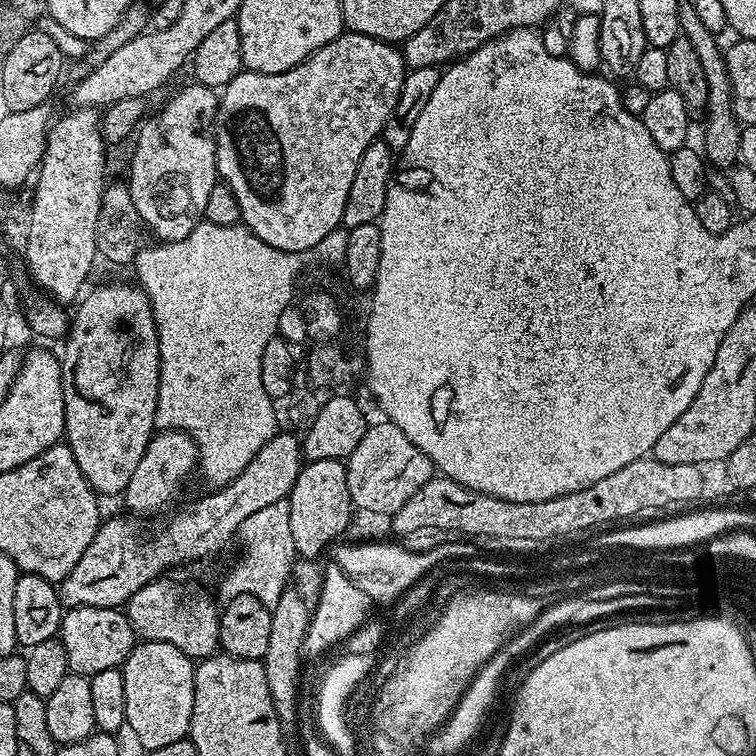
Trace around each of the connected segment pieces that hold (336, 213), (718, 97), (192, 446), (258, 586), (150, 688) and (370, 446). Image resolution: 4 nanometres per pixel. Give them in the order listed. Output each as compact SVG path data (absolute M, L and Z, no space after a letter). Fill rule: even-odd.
M347 30L341 32L338 38L334 38L334 42L326 42L326 46L314 50L314 54L307 56L301 64L282 74L258 74L241 70L219 93L214 131L216 133L216 170L219 179L228 185L234 198L238 198L238 210L244 227L258 234L262 242L278 250L305 254L315 250L318 242L326 238L326 234L341 227L344 223L346 198L350 194L350 185L354 183L354 174L358 174L358 161L362 159L362 153L366 150L366 146L370 146L370 142L381 139L386 118L390 118L398 102L398 94L402 90L405 75L404 53L395 43Z
M690 2L681 3L678 10L678 22L680 23L680 35L698 53L698 59L702 62L702 70L706 73L706 102L704 108L708 117L704 120L704 148L702 155L713 169L731 169L740 159L740 129L742 127L732 109L732 83L730 82L730 70L726 70L724 48L719 44L717 33L706 30L706 26L698 18L698 10Z
M160 430L152 437L152 441L146 446L142 454L142 462L138 462L137 468L134 469L134 475L126 486L122 494L122 501L129 508L127 511L132 514L144 514L140 512L156 512L159 508L164 508L180 492L180 487L184 484L184 479L191 472L195 473L198 468L198 457L196 454L196 443L184 432L175 430Z
M287 498L251 514L239 527L238 542L242 544L242 554L228 574L221 580L217 599L228 603L243 591L258 598L268 607L277 604L285 589L289 587L292 569L296 561L296 547L290 529L290 506ZM242 582L242 584L240 584Z
M140 640L124 659L122 671L126 682L126 724L139 735L145 750L185 739L194 714L194 661L170 642Z
M381 419L381 424L373 423L366 430L362 442L354 446L354 450L346 461L346 486L350 490L350 498L357 508L396 512L406 504L413 494L418 494L422 486L431 480L434 469L430 458L398 430L391 420Z

